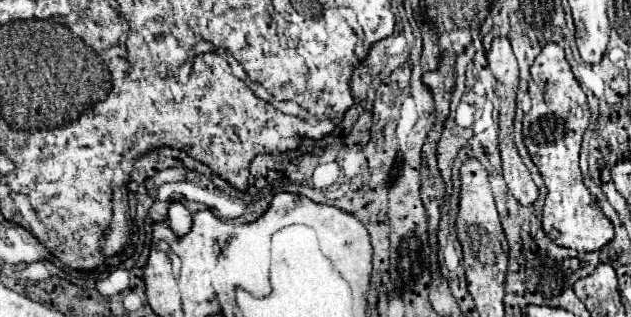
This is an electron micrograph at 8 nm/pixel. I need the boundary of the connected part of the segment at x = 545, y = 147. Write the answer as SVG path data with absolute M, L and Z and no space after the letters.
M547 43L531 65L529 97L533 105L523 117L523 139L531 161L537 165L547 187L543 231L555 245L577 251L599 251L613 239L613 225L607 217L599 215L599 205L581 179L579 151L591 115L587 97L573 77L559 45Z

